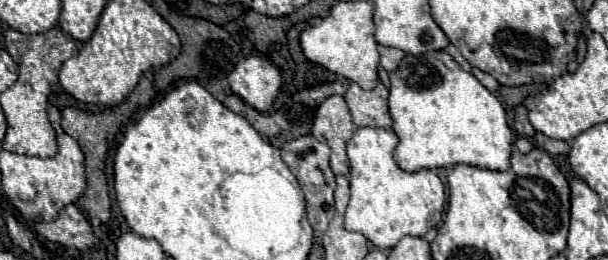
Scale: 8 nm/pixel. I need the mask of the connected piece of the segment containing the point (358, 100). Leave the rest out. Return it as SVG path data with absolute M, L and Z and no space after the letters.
M350 83L344 99L358 127L392 127L392 117L388 113L388 89L382 83L370 91Z

